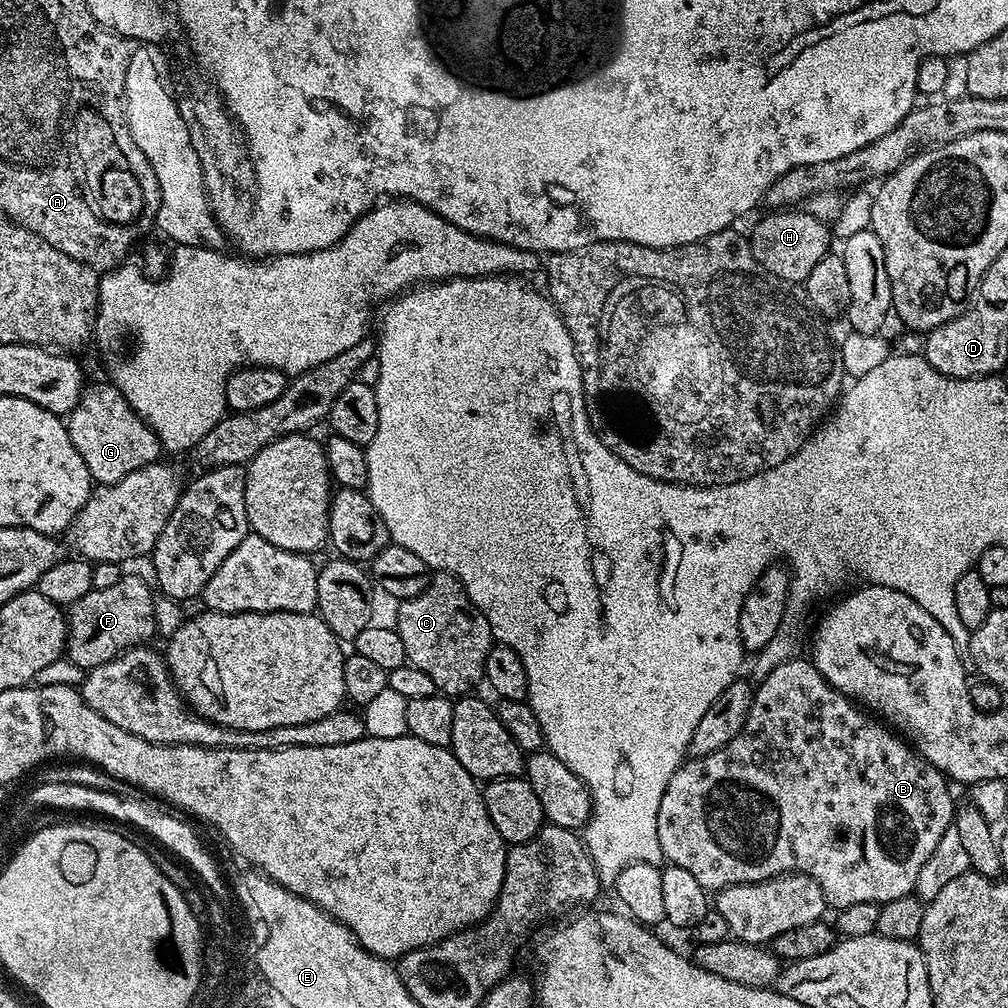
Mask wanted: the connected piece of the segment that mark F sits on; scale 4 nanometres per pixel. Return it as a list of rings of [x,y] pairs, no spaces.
[[[121,575],[114,586],[106,586],[106,590],[93,588],[78,602],[67,609],[68,642],[67,659],[85,670],[97,668],[122,655],[127,648],[138,648],[149,643],[152,635],[157,635],[155,622],[156,600],[152,592],[154,588],[140,576]]]

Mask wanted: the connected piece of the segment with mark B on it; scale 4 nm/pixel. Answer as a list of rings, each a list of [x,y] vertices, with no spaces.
[[[800,659],[782,662],[768,678],[758,684],[752,693],[746,726],[738,730],[738,738],[722,746],[722,750],[714,750],[714,754],[685,759],[674,778],[670,778],[670,786],[666,786],[666,794],[662,794],[662,806],[658,806],[658,842],[662,846],[662,854],[669,865],[682,866],[682,870],[694,874],[698,886],[705,890],[729,888],[731,884],[756,884],[774,876],[799,874],[818,881],[825,905],[832,907],[833,904],[836,910],[854,906],[858,902],[884,905],[891,900],[902,899],[915,889],[922,866],[933,854],[946,828],[954,824],[954,803],[952,792],[948,789],[949,781],[944,773],[909,747],[895,731],[889,730],[879,719],[861,710],[837,688],[831,688],[811,659]]]

